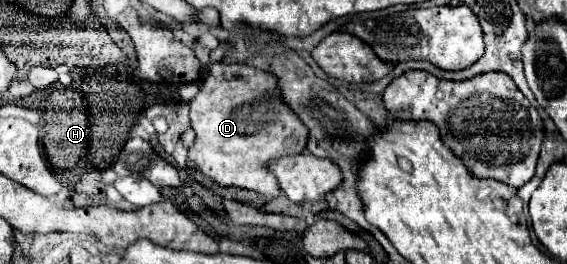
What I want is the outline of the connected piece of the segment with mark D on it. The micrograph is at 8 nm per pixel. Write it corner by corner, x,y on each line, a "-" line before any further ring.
198,39
194,41
194,53
198,59
206,59
204,65
210,67
204,85
190,101
190,121
196,137
188,149
188,157
218,185
234,185
266,197
278,197
280,185
268,173
266,165
274,157
302,153
308,143
308,127
280,97
278,77
274,73
244,63
212,63
210,49
202,47

